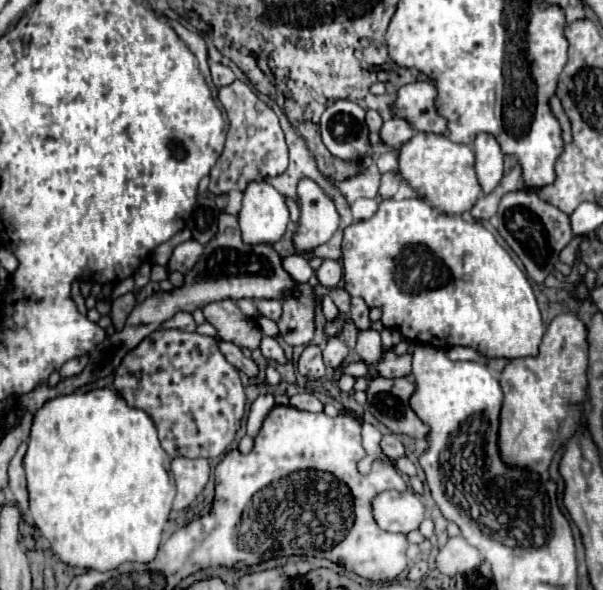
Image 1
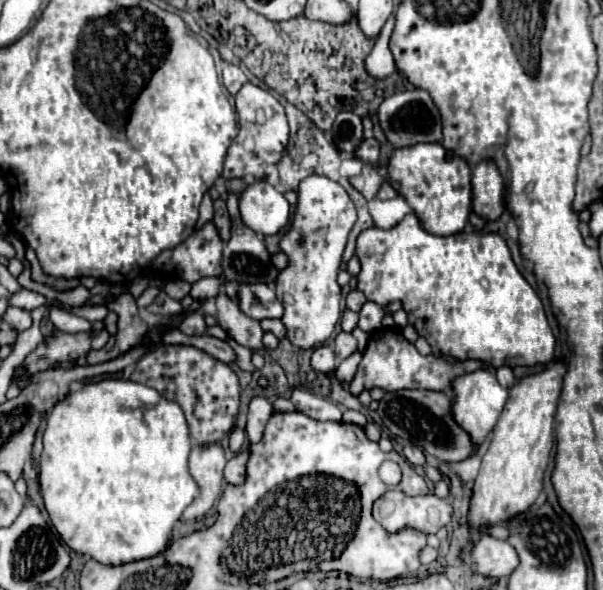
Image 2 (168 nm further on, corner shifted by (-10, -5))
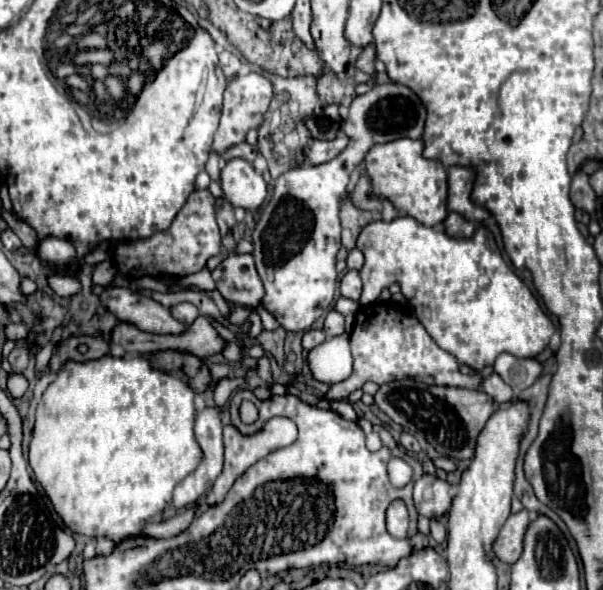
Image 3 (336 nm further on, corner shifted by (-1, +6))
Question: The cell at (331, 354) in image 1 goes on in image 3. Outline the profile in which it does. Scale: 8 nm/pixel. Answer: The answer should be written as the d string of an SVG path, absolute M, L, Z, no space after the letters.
M331 310L327 314L327 318L325 318L325 334L327 334L327 338L339 336L343 332L345 332L345 318L343 318L343 314Z

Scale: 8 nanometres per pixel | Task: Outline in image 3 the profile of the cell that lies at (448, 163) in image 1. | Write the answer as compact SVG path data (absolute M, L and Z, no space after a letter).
M397 138L387 144L375 144L365 154L365 170L371 180L369 196L389 200L401 214L425 226L439 226L447 216L447 174L441 162L427 160L421 152L421 140Z

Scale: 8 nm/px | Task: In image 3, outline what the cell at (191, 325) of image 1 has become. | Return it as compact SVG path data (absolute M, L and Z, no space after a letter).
M181 302L181 304L177 304L177 306L171 308L171 314L173 314L173 318L179 320L181 324L189 326L189 324L199 316L199 310L197 310L193 304L189 304L189 302Z

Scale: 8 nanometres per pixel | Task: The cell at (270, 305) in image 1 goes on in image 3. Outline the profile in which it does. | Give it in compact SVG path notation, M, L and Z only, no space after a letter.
M233 254L227 256L213 272L211 272L219 294L237 306L257 308L261 304L261 296L265 288L257 276L253 256L251 254Z

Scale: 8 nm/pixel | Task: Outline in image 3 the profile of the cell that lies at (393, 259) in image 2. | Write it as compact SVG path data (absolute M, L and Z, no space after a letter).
M401 216L393 222L379 220L365 226L357 240L357 248L365 254L365 266L359 270L363 280L359 304L373 304L385 286L399 282L401 292L413 304L425 330L437 346L453 354L459 364L467 364L473 370L483 370L485 366L493 366L495 358L503 352L517 358L533 358L545 350L555 334L555 324L547 318L533 292L505 264L493 234L483 226L477 228L471 238L449 238L441 228L429 228L409 216Z

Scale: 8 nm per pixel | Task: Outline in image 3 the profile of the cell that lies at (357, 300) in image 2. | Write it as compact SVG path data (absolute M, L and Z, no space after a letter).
M347 270L347 274L341 278L341 296L359 300L361 296L361 278L357 270Z

